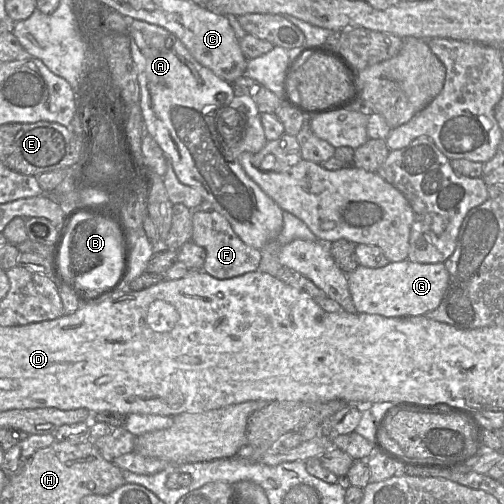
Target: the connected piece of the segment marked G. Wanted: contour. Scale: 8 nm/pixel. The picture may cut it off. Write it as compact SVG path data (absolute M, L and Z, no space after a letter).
M408 259L381 268L358 266L347 275L349 291L358 313L385 317L423 316L441 303L449 283L444 263L422 264Z

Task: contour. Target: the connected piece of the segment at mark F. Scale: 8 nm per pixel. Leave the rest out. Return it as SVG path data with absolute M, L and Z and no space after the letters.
M193 210L193 234L191 241L203 247L206 258L202 267L204 272L218 279L228 279L248 272L257 271L261 251L245 244L232 229L228 220L217 211Z

